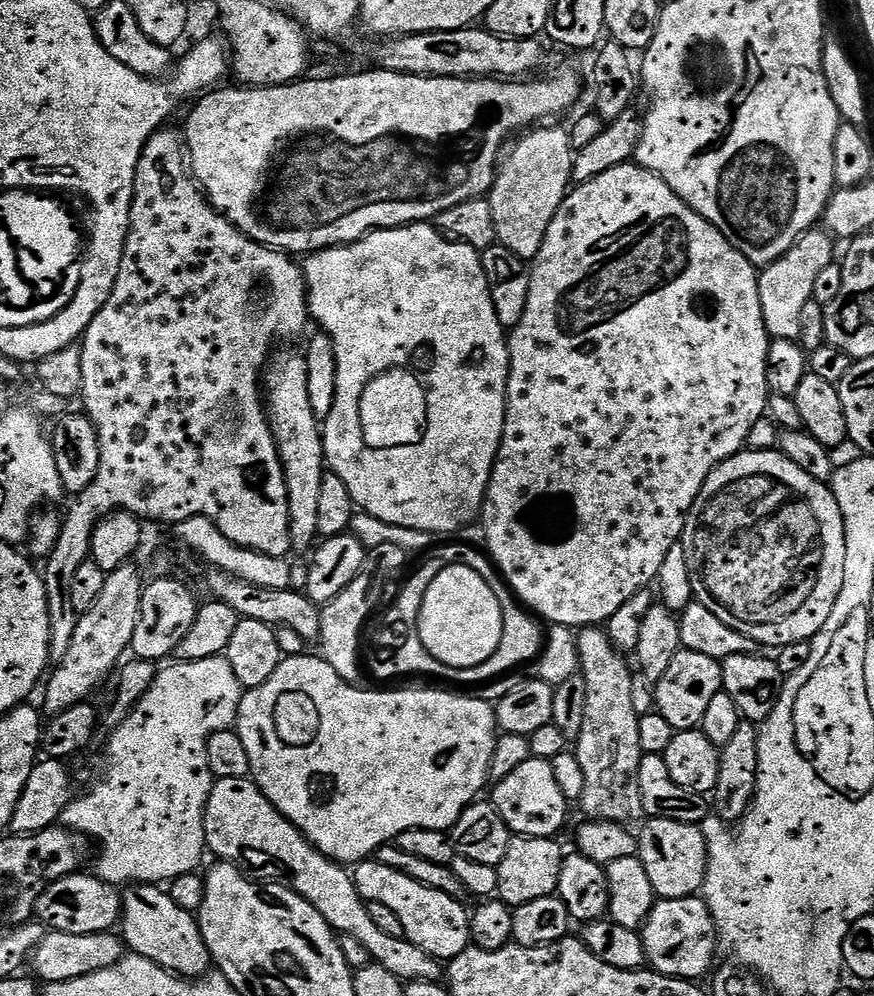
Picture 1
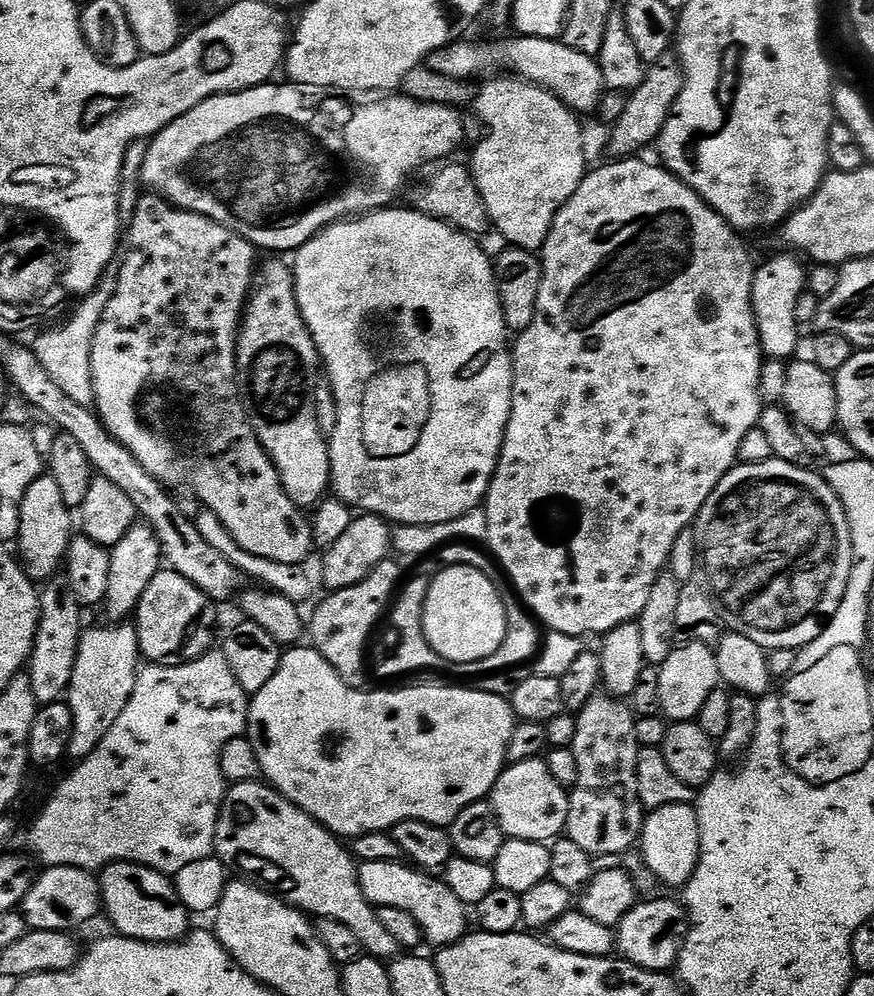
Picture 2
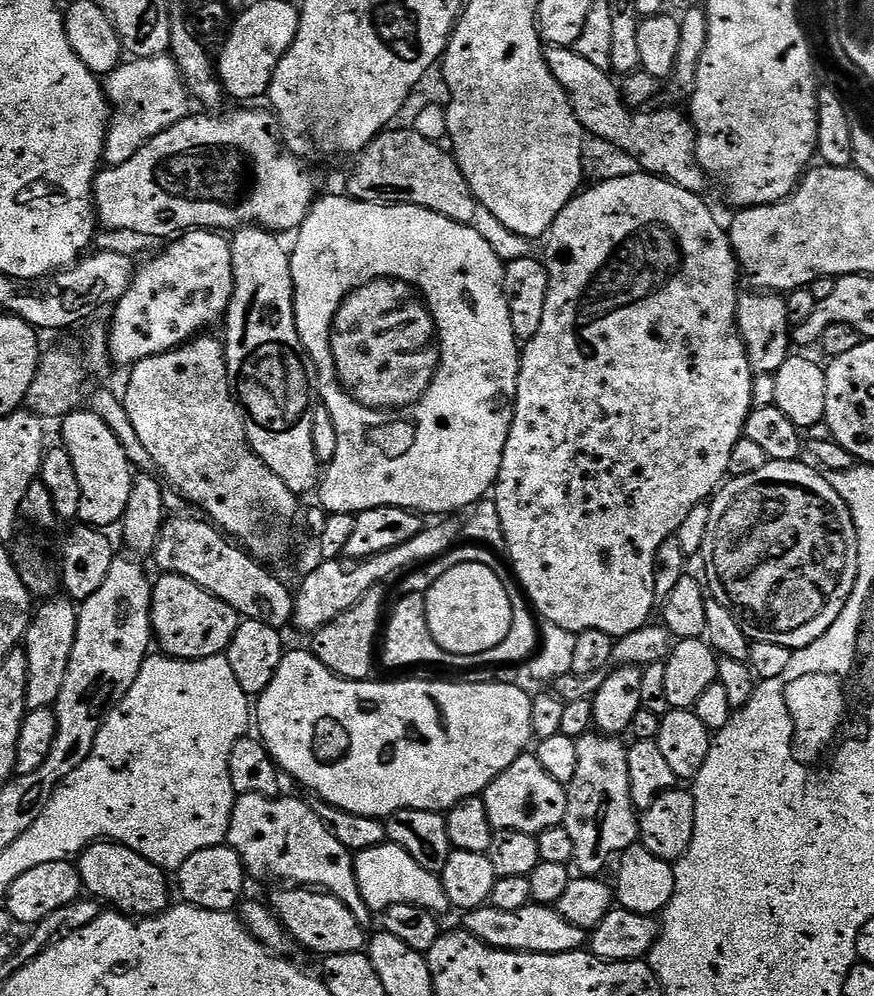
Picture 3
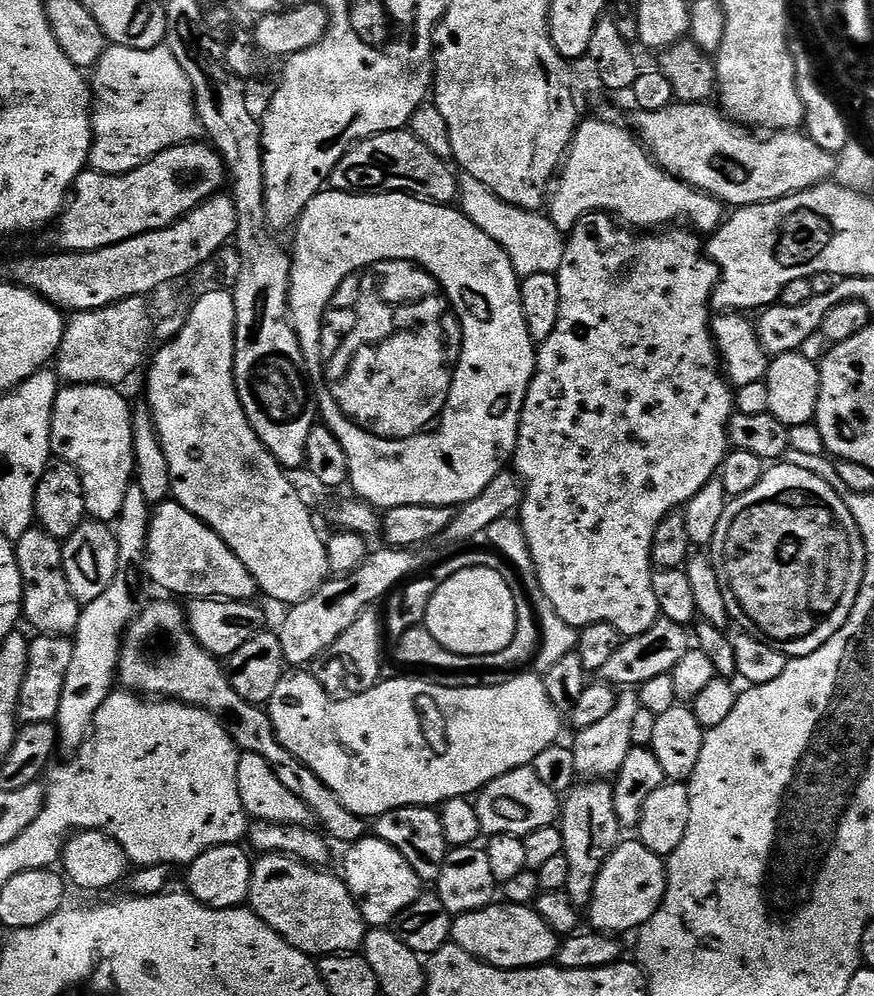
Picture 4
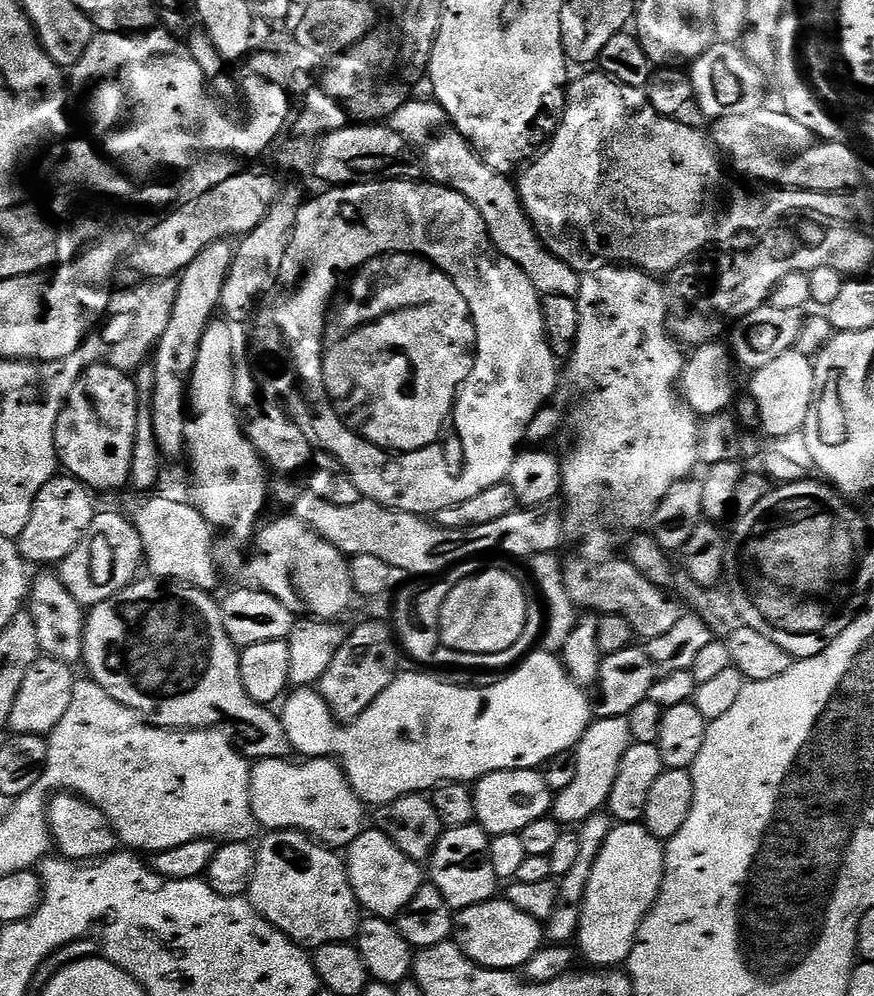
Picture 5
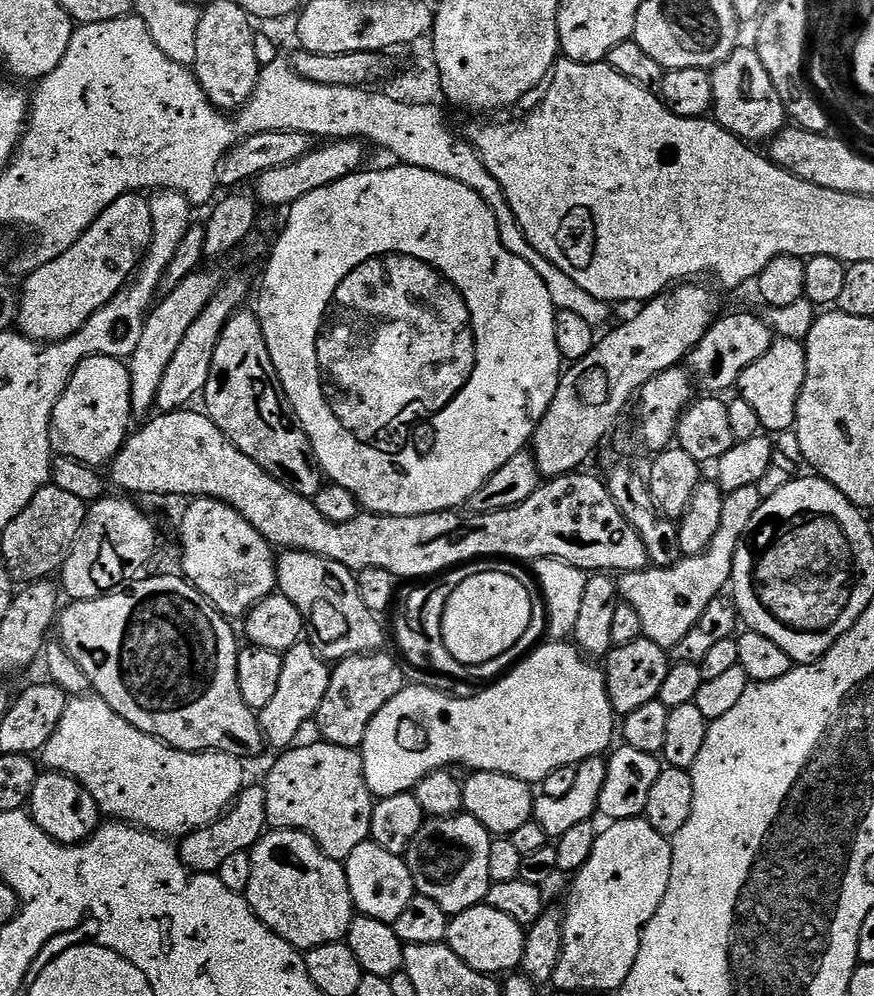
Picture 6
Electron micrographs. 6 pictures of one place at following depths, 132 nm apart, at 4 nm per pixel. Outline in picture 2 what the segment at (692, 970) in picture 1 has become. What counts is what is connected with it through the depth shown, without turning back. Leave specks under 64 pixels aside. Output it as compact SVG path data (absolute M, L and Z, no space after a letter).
M679 899L648 900L637 902L614 932L614 944L619 955L630 964L636 964L647 972L667 973L675 969L680 951L688 937L688 914Z

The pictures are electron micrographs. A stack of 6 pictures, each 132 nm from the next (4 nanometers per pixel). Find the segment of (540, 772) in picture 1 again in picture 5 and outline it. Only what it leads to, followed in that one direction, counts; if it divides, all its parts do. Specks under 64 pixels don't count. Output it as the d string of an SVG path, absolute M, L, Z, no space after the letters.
M510 769L509 772L495 772L475 781L472 797L476 807L475 823L479 824L489 837L502 834L519 834L532 822L538 822L549 815L554 799L543 775L539 771Z

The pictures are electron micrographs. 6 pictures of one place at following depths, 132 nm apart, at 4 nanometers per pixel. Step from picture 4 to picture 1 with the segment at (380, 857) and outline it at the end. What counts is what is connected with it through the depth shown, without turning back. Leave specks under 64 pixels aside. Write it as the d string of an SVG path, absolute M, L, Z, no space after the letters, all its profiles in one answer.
M375 858L361 860L355 865L354 879L362 899L366 902L382 902L382 906L387 906L402 922L404 939L414 942L414 946L418 946L435 960L453 960L469 948L472 938L469 909L464 909L465 905L450 894L422 886L422 882L406 878L406 874L390 866L382 866L382 862Z

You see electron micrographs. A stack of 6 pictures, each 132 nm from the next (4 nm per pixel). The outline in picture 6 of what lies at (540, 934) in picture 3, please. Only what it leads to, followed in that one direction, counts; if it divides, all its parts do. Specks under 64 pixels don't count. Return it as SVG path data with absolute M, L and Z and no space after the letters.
M475 904L470 910L455 913L448 922L448 947L476 972L497 974L511 973L520 968L524 954L525 925L514 922L506 914L494 910L487 904Z

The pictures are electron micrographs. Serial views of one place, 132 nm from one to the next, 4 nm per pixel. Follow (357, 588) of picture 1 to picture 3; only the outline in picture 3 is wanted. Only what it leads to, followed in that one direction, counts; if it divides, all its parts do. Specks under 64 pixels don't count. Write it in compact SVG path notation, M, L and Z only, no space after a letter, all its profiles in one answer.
M383 587L374 588L371 592L366 593L359 602L355 606L353 606L352 609L350 609L349 612L344 612L343 615L341 615L337 620L334 622L327 624L325 628L321 628L320 631L315 635L315 638L313 640L316 640L313 642L312 645L310 645L311 651L318 657L318 659L323 662L324 665L328 667L328 669L334 673L336 676L341 676L344 680L367 680L369 677L371 677L373 674L372 672L372 655L377 655L378 652L378 637L381 635L382 632L382 621L385 619L386 616L386 608L384 612L384 591L385 589Z

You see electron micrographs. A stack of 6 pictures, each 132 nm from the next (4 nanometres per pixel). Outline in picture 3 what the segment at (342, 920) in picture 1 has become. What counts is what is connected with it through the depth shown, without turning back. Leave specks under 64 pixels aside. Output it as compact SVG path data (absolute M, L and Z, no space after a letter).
M258 794L239 797L232 811L232 824L228 828L227 847L239 854L244 871L256 880L273 876L284 886L299 886L329 892L338 898L363 925L369 923L370 910L358 890L356 861L342 842L312 812L311 803L300 800L269 798Z

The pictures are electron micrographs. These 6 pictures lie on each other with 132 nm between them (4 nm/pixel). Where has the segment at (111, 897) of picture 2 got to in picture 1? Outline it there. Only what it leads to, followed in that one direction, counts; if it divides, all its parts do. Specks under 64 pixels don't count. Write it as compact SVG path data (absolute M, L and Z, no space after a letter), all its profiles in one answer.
M134 884L123 889L122 899L122 939L131 955L150 958L150 962L185 980L198 980L213 971L212 955L202 938L199 919L182 910L167 890L154 884Z

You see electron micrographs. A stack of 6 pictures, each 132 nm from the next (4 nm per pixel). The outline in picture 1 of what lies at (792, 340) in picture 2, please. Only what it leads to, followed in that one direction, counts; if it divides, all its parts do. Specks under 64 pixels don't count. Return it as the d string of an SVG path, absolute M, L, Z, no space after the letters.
M827 231L805 232L789 252L782 254L782 258L767 265L759 273L762 318L772 340L799 341L802 310L806 307L806 302L813 299L814 282L818 274L822 274L822 270L826 270L826 266L837 259L835 243L837 241Z

